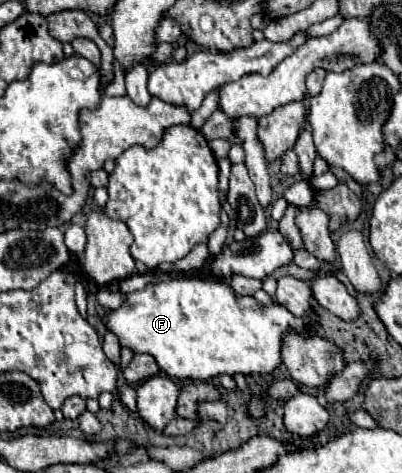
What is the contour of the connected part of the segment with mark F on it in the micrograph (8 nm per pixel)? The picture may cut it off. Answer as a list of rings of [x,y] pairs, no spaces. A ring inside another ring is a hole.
[[[164,278],[158,284],[148,284],[144,290],[128,294],[128,300],[108,316],[108,330],[120,338],[122,346],[152,354],[160,370],[174,380],[212,380],[218,374],[272,376],[282,366],[282,338],[286,328],[310,336],[314,326],[316,320],[310,314],[296,318],[276,302],[264,306],[252,296],[238,296],[228,282],[214,278]]]

